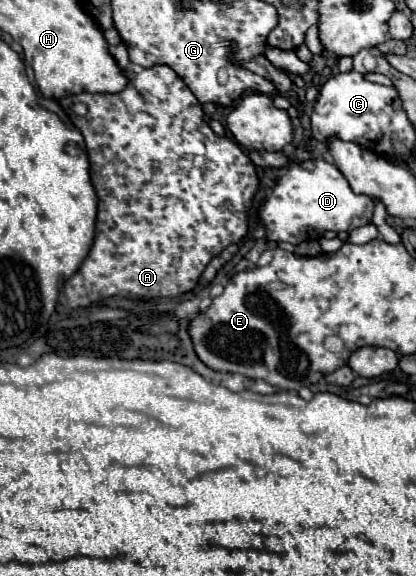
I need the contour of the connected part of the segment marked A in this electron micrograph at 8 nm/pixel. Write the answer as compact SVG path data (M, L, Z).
M159 64L159 66L147 68L139 74L125 70L125 74L129 78L129 84L119 94L89 94L89 92L83 92L79 96L69 96L69 98L59 100L61 108L65 110L65 114L73 122L73 126L79 128L79 132L85 138L85 148L87 148L87 154L89 154L91 182L93 182L93 188L95 188L95 194L97 194L97 200L99 200L97 222L95 222L95 238L93 238L93 244L89 248L89 254L81 262L79 270L65 282L61 296L59 296L59 302L69 306L69 308L91 308L93 304L97 304L97 302L101 302L103 298L109 298L109 296L151 300L151 298L171 298L171 296L185 294L185 292L195 288L195 284L199 282L199 276L203 274L203 270L205 270L205 266L209 264L211 258L219 256L219 252L223 252L223 248L227 248L229 244L241 242L249 234L249 214L253 210L253 200L255 200L255 194L259 190L259 178L257 178L255 166L251 164L249 156L245 156L245 152L241 150L241 146L233 138L217 136L209 128L209 124L203 120L201 104L191 94L191 90L185 86L185 82L169 66Z

